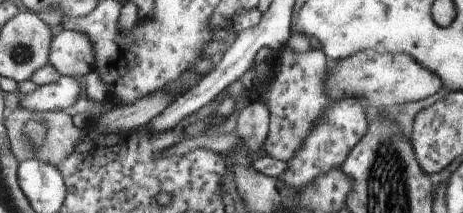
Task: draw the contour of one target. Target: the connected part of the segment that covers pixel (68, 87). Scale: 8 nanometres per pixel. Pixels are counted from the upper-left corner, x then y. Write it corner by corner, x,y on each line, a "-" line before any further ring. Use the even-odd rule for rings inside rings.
60,76
60,79
57,79
54,83
40,86
31,94
26,94
22,101
18,102
18,106
22,106
33,112
61,110
65,107
70,107
76,101
78,93
80,93
80,85
74,77

